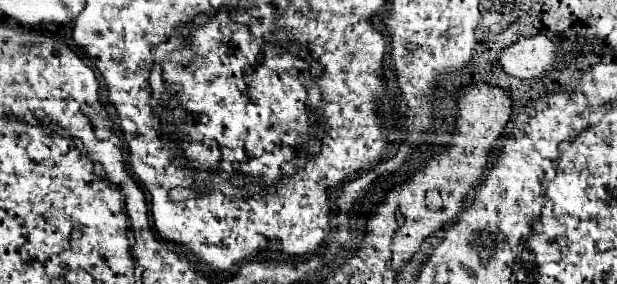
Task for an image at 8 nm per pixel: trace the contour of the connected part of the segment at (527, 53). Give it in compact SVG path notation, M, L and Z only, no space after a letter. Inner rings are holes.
M538 34L534 38L522 38L508 46L498 62L506 74L522 80L534 80L548 76L556 70L558 46L552 36Z

